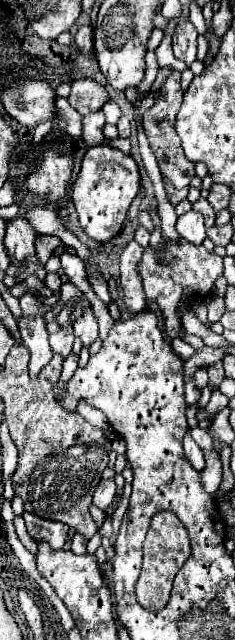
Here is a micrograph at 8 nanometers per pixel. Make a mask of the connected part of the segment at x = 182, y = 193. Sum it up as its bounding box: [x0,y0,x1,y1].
[163,178,189,205]

